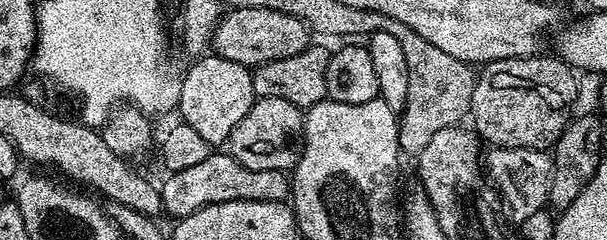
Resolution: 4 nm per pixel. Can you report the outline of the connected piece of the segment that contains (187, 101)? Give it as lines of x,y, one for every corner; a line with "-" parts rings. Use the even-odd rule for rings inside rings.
203,55
192,61
195,62
179,81
177,113
183,116
180,117
182,124
194,127
205,143
219,147
227,142
233,127
237,127
237,123
249,115
249,107
257,100
255,78
248,66
229,59

